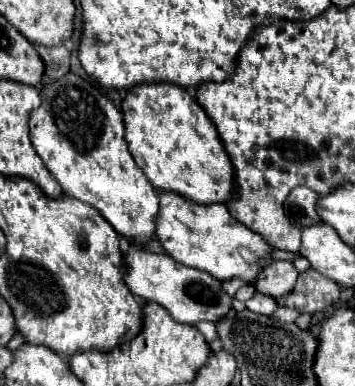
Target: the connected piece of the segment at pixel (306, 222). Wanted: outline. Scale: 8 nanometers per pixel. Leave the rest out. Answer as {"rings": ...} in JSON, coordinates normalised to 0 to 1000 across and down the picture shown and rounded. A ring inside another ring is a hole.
{"rings":[[[842,482],[842,487],[820,492],[820,503],[808,508],[808,523],[797,528],[803,560],[820,570],[820,580],[831,580],[842,591],[899,580],[904,570],[887,549],[893,513],[899,513],[899,503],[887,503],[865,482]]]}

